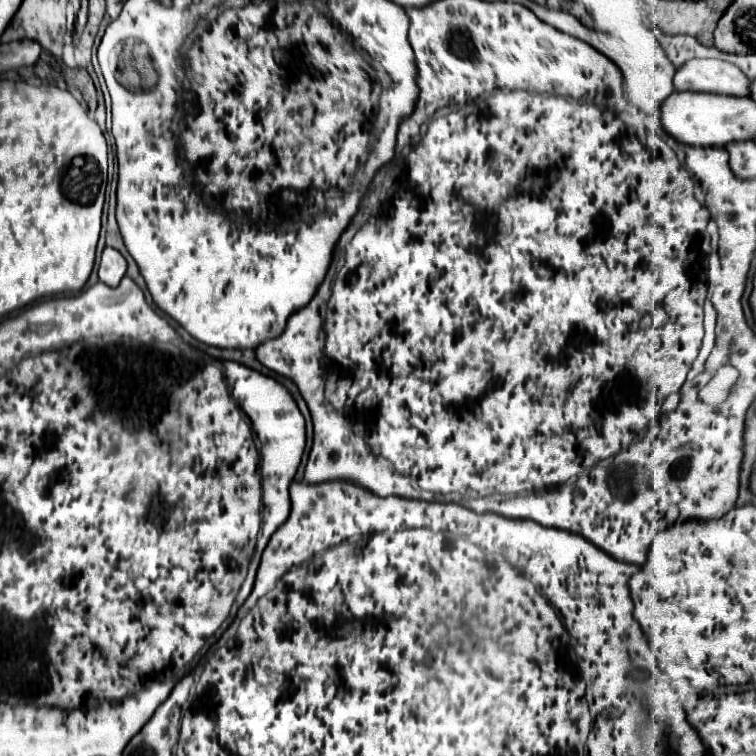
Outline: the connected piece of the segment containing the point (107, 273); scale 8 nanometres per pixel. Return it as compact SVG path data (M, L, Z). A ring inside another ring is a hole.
M106 246L104 252L102 252L100 268L98 268L100 282L104 282L108 286L118 286L124 274L126 274L126 260L124 260L124 256L118 250Z

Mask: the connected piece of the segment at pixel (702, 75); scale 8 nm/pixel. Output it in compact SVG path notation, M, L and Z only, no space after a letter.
M690 60L674 76L678 92L706 92L724 96L748 96L750 78L724 60Z

